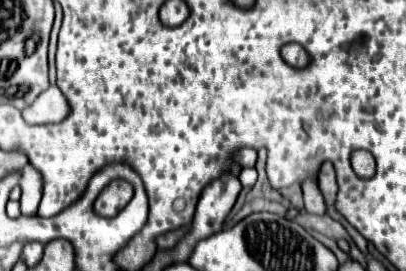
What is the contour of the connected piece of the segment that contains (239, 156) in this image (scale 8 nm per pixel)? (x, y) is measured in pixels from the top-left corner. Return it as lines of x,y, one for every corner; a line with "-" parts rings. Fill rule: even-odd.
243,148
235,154
235,160
239,162
239,165
244,167
253,167
257,161
257,152
253,148

